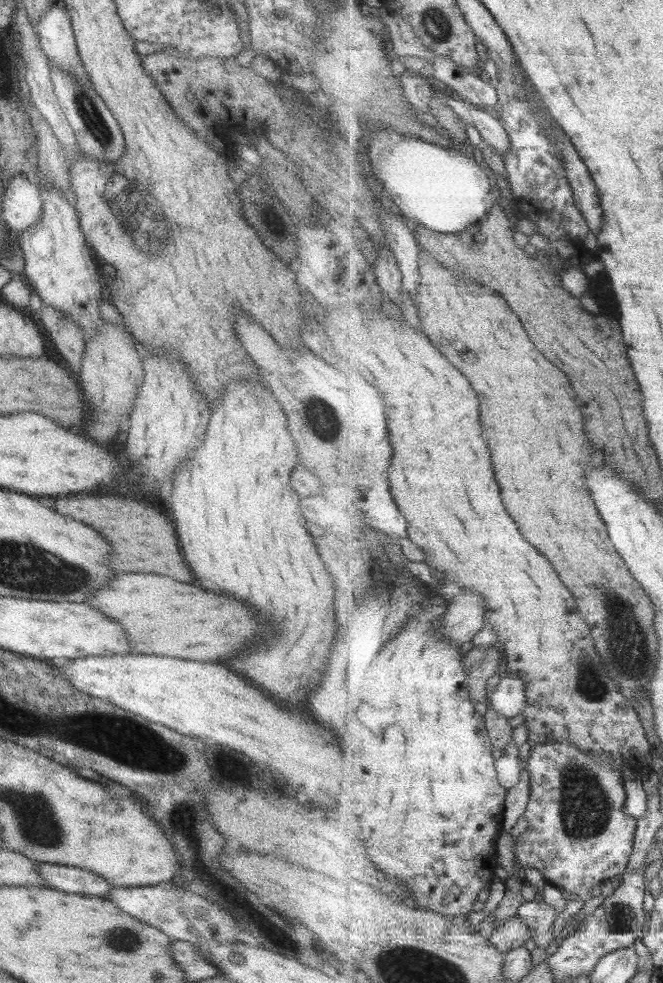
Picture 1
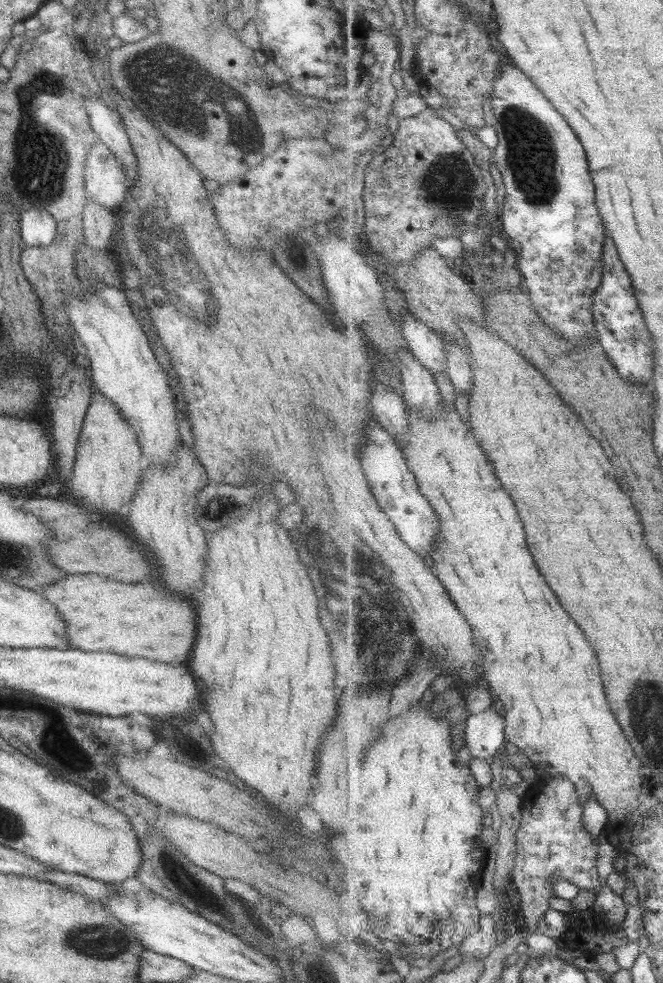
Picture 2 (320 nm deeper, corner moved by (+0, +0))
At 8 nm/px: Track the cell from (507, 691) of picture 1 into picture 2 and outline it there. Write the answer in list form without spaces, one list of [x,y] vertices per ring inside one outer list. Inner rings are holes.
[[[491,707],[467,720],[466,746],[473,758],[490,761],[506,745],[506,719],[499,713]]]

